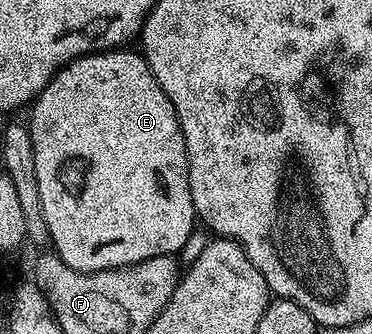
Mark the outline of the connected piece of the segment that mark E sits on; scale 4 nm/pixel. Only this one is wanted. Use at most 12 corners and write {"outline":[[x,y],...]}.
{"outline":[[137,51],[62,65],[27,120],[52,252],[180,254],[175,107]]}

